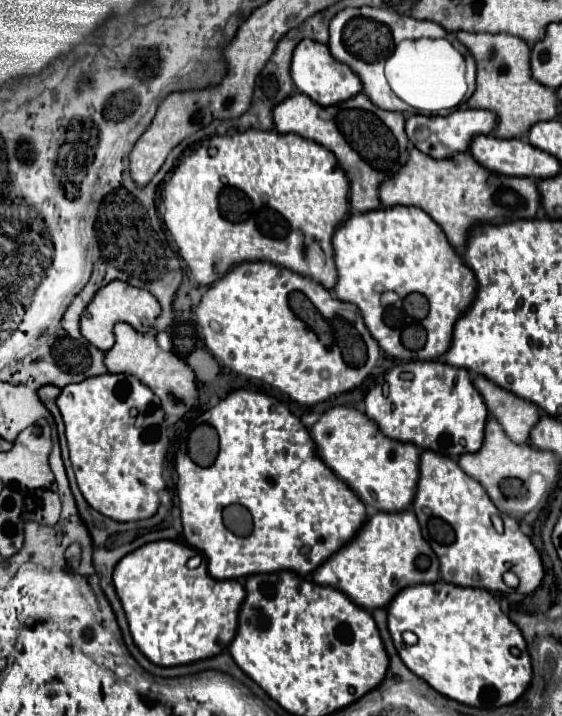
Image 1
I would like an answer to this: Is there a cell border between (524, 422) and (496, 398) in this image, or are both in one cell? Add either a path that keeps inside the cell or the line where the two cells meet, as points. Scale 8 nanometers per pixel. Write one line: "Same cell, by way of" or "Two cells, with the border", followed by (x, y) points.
Same cell, by way of (508, 411)

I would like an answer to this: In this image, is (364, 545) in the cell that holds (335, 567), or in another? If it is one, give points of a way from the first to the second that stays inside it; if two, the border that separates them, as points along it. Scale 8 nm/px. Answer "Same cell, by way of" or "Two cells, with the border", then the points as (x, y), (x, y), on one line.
Same cell, by way of (334, 563), (355, 547)

